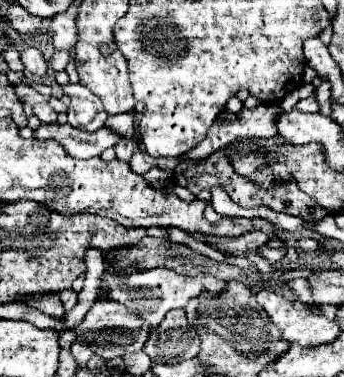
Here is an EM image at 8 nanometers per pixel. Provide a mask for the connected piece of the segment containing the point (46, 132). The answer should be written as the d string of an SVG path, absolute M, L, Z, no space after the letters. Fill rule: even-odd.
M50 123L50 125L40 125L34 133L36 139L54 139L60 141L60 145L64 145L64 149L76 157L76 159L92 159L102 155L104 149L114 147L120 139L120 135L108 127L102 127L98 131L82 131L76 129L72 125L58 125L58 123Z

